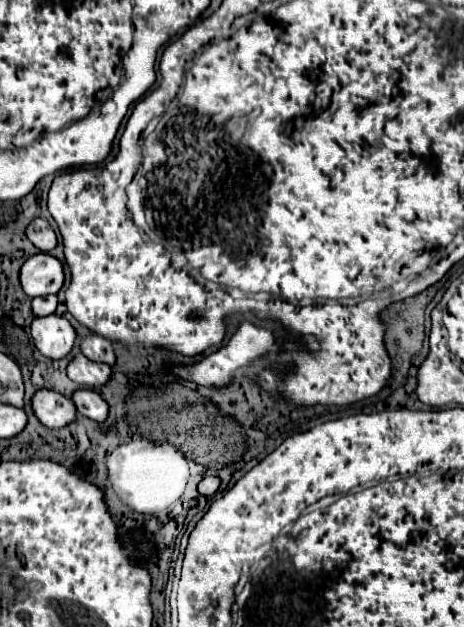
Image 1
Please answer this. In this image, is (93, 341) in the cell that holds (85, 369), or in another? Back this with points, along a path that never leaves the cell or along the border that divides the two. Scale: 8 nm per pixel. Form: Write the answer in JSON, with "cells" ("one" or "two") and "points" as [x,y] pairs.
{"cells":"two","points":[[81,353],[83,353],[89,360],[92,360],[93,362],[105,363],[112,367]]}

